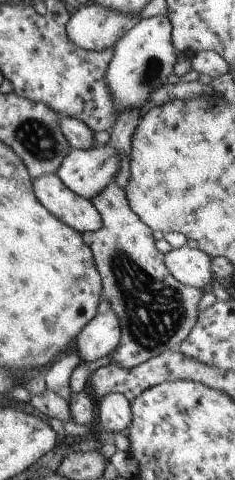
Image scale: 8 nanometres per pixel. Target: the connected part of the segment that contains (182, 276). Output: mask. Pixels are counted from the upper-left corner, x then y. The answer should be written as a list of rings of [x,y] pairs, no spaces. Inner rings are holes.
[[[183,244],[163,254],[164,265],[177,282],[197,290],[206,289],[210,282],[210,256],[198,248]]]

